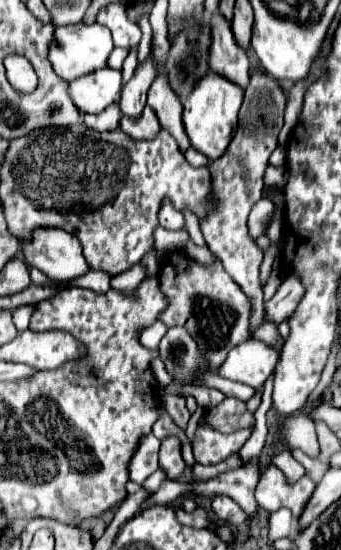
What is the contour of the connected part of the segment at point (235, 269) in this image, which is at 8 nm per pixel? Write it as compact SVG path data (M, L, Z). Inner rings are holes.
M251 67L251 85L245 89L243 105L239 111L239 125L227 153L211 163L211 201L215 201L215 209L207 213L207 217L199 223L201 233L205 237L207 247L221 259L223 269L229 277L249 295L252 310L249 318L249 331L253 331L263 321L263 291L259 285L259 265L263 261L263 251L253 243L247 233L247 215L255 201L261 197L263 187L263 171L267 167L269 155L277 147L277 135L283 125L285 111L285 91L283 85L269 77L263 69Z

